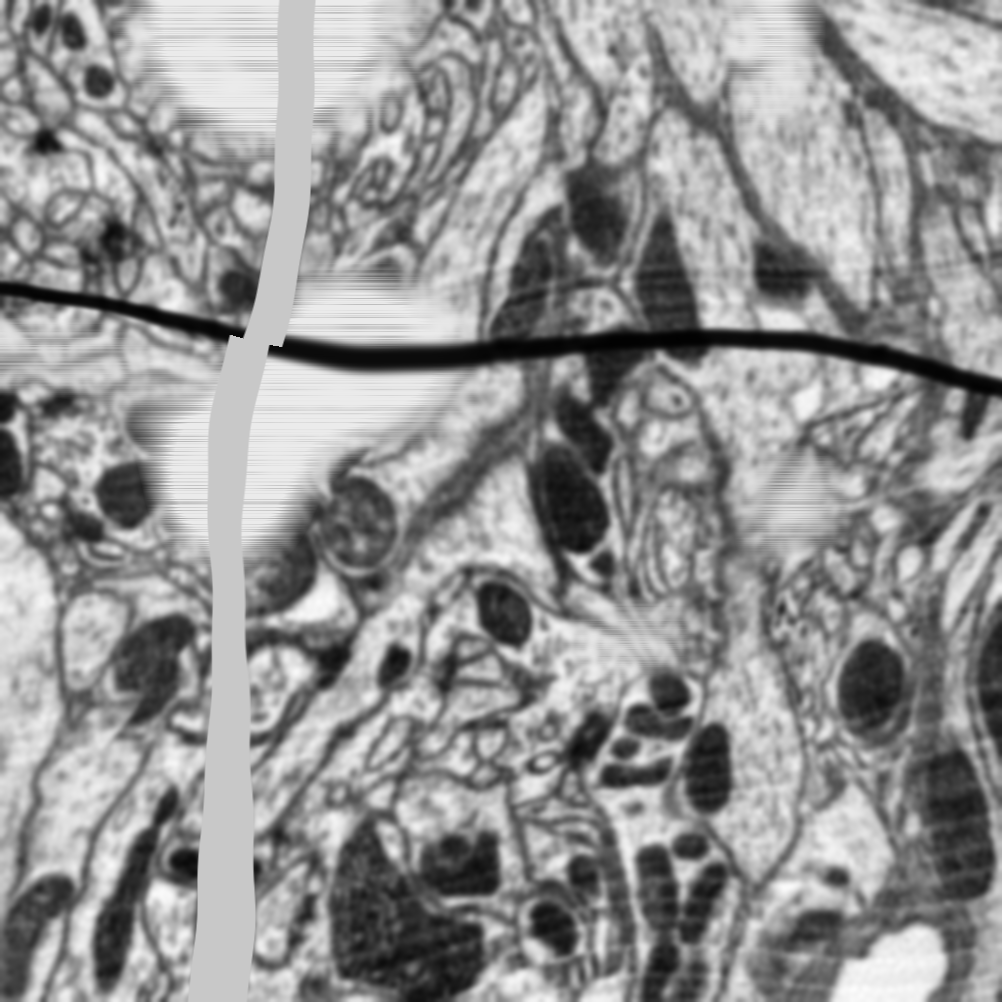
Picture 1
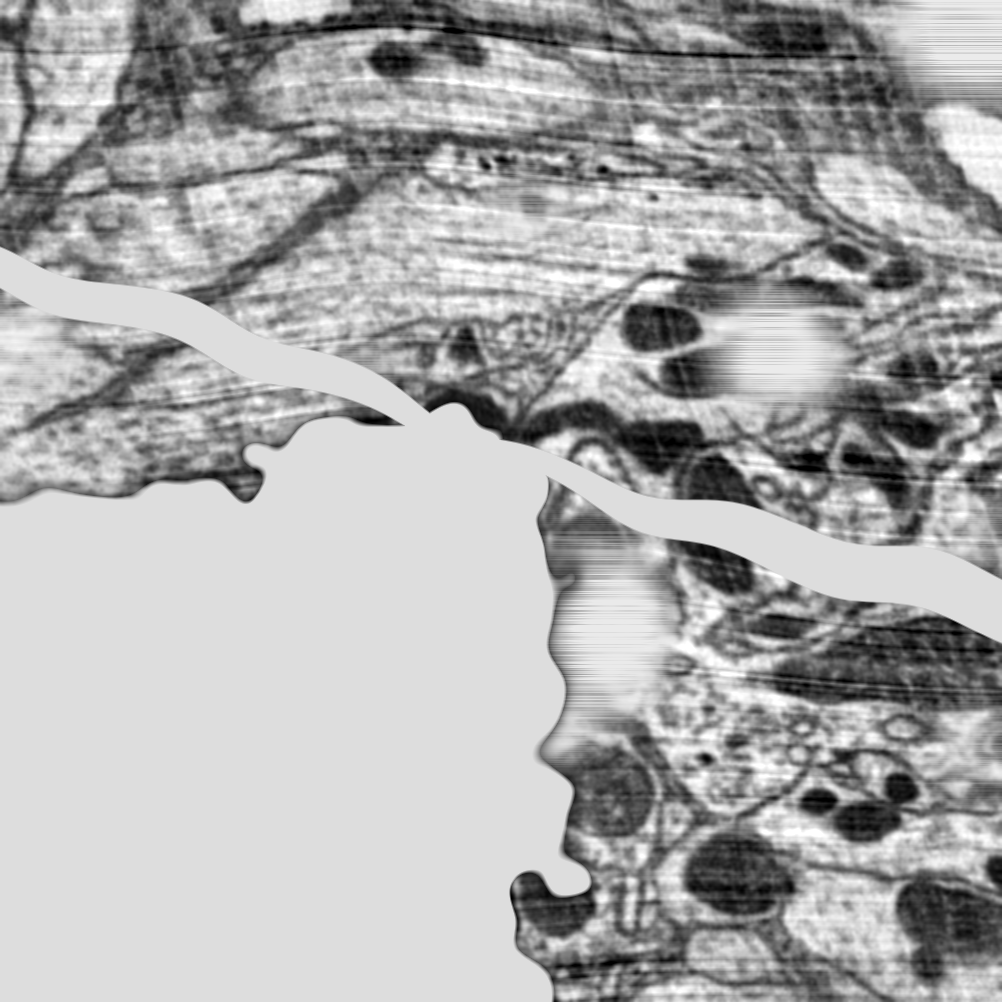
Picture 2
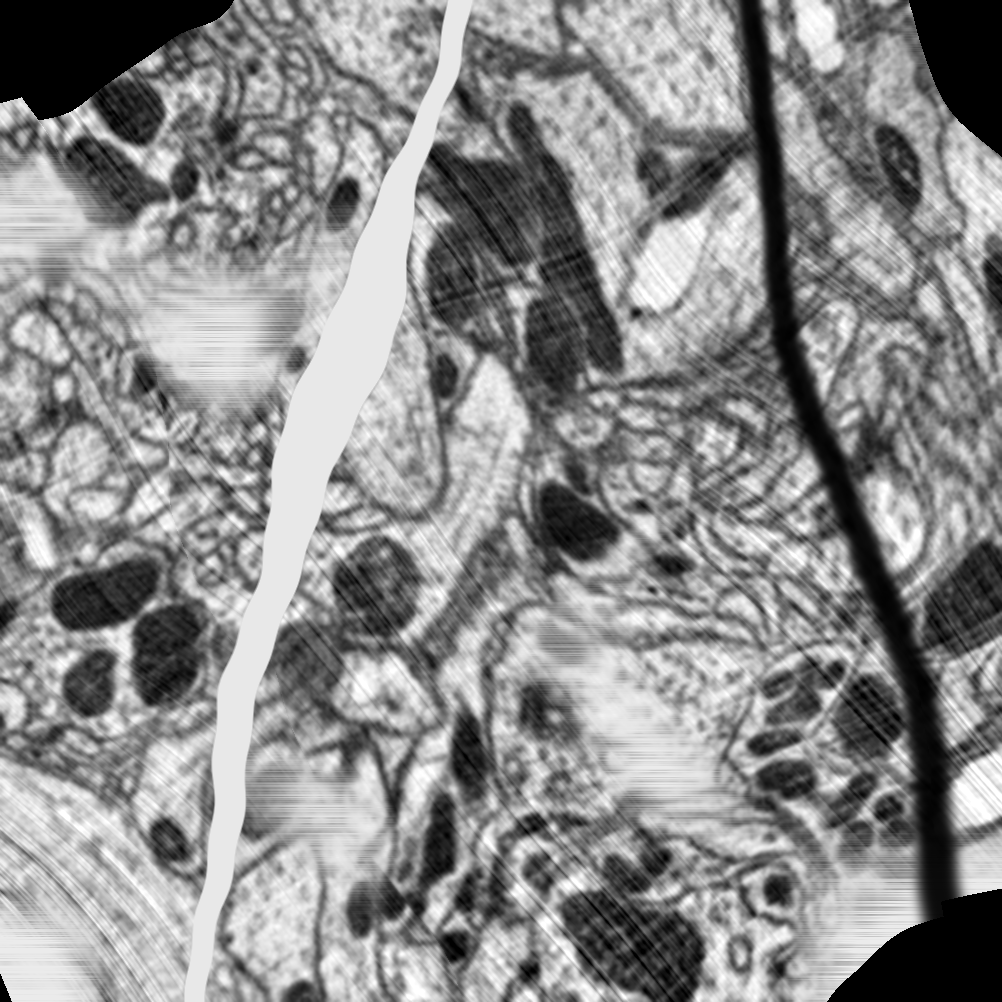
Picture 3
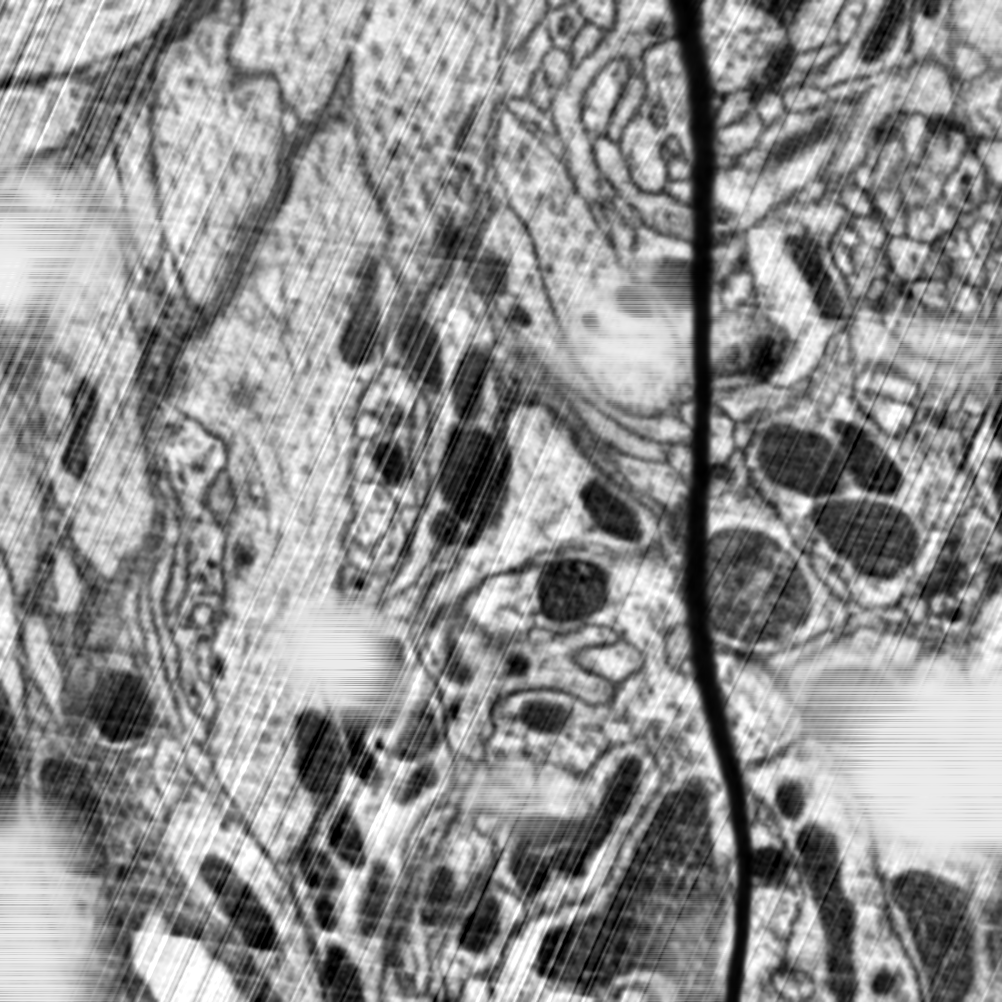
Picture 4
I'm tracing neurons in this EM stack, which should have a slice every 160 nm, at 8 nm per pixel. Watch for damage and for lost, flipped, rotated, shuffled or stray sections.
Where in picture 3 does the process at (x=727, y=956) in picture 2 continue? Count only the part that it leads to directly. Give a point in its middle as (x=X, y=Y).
(x=168, y=810)

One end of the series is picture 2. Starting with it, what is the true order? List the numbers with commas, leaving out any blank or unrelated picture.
2, 4, 1, 3

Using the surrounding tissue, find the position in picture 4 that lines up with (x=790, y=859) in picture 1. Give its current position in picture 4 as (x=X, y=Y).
(x=250, y=856)

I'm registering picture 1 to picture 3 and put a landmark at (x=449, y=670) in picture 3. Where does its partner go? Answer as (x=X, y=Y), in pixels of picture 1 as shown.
(x=400, y=621)

